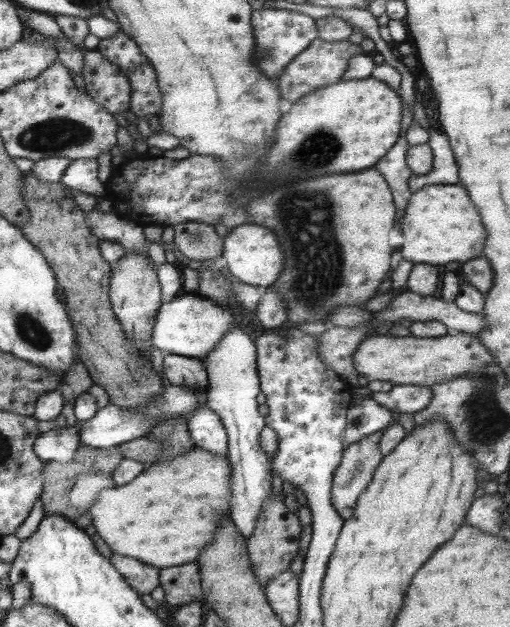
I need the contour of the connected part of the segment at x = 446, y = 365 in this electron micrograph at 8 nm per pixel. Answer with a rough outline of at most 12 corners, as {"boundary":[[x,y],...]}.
{"boundary":[[475,335],[366,336],[367,381],[430,387],[494,364]]}

